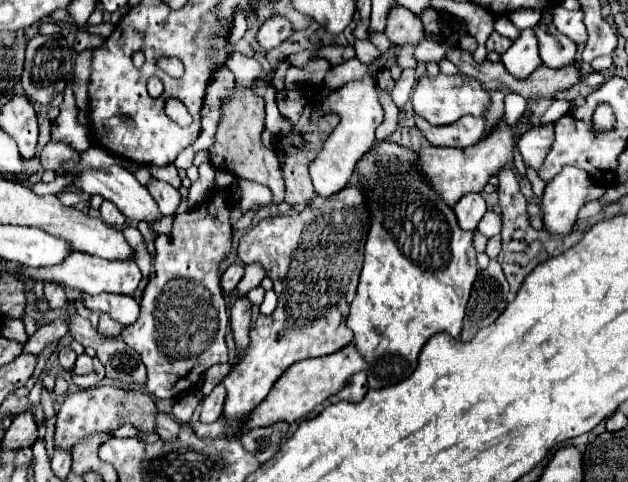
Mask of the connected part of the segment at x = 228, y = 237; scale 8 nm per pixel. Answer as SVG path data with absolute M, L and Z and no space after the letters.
M217 189L209 195L209 199L205 199L195 209L175 215L171 241L165 235L159 235L155 241L155 249L157 249L153 257L155 275L145 287L139 321L121 331L123 341L139 353L141 361L147 367L145 389L155 399L173 399L183 391L197 387L209 367L229 361L229 353L225 345L229 315L219 285L219 265L229 257L233 245L233 229L229 225L231 209L233 209L231 193L225 189Z

